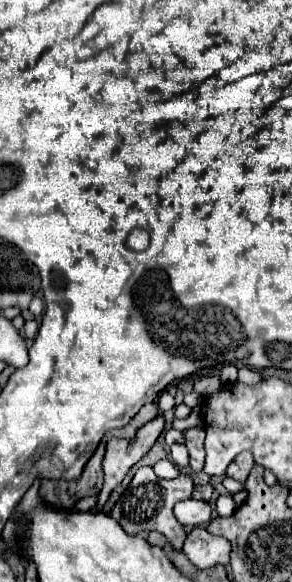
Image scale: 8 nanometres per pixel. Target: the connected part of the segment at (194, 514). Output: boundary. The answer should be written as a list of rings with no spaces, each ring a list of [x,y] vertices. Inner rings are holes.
[[[189,498],[189,500],[183,500],[183,502],[177,502],[175,508],[173,508],[173,514],[175,518],[185,526],[185,528],[195,528],[195,526],[201,526],[205,522],[211,520],[211,506],[203,500],[195,500],[195,498]]]

